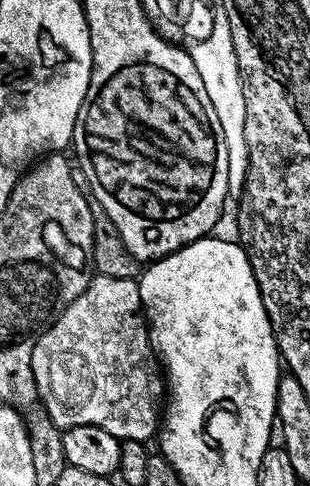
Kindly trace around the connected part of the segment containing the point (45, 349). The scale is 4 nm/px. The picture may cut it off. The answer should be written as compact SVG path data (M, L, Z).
M96 274L95 277L89 281L88 287L82 292L82 296L78 296L78 300L74 300L70 303L67 308L57 316L55 322L40 335L40 339L36 341L36 347L34 348L32 367L34 368L34 380L36 381L36 393L39 401L42 403L45 412L52 417L54 425L61 428L70 426L97 426L98 428L106 428L106 432L110 432L114 437L121 440L129 438L130 440L138 440L143 443L149 441L148 437L150 437L151 434L153 437L153 435L157 433L158 410L156 414L156 405L160 402L162 370L158 365L156 352L152 349L152 342L148 338L148 324L140 304L140 288L137 279Z

